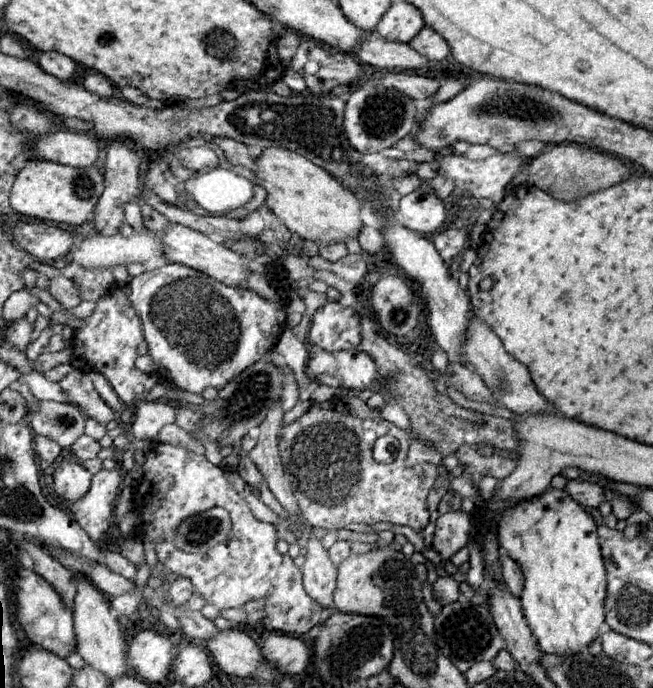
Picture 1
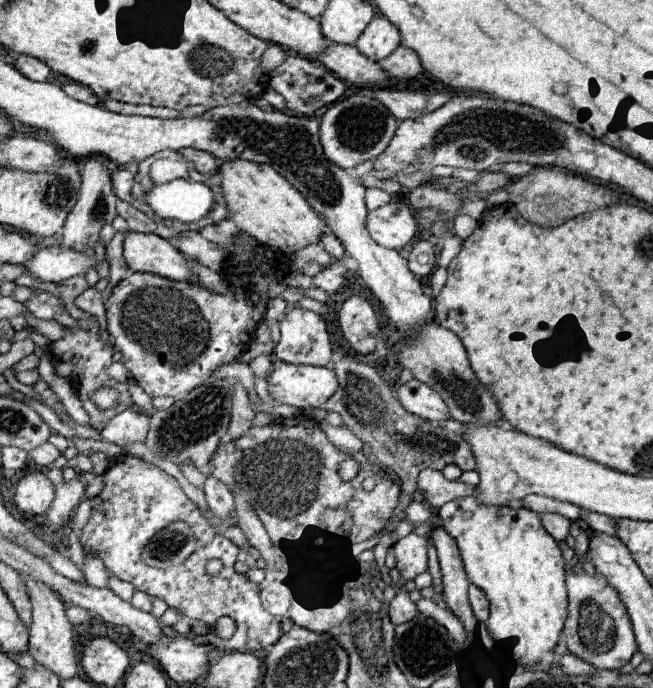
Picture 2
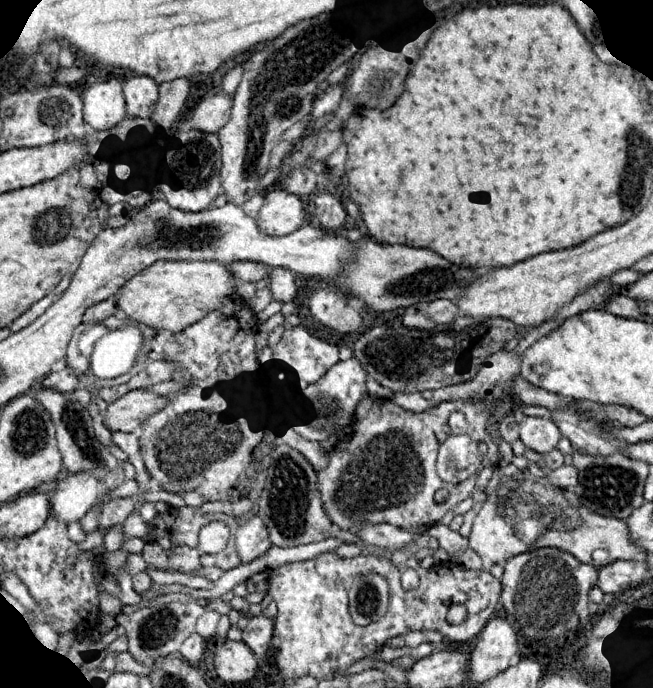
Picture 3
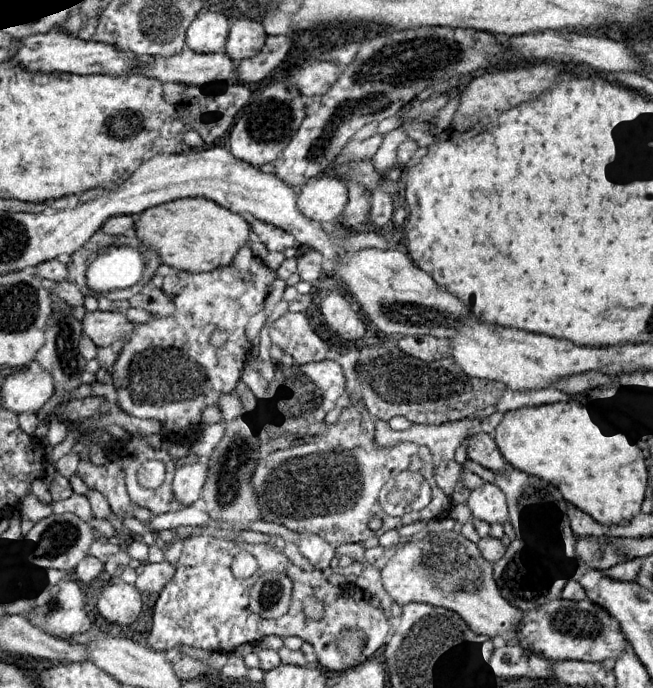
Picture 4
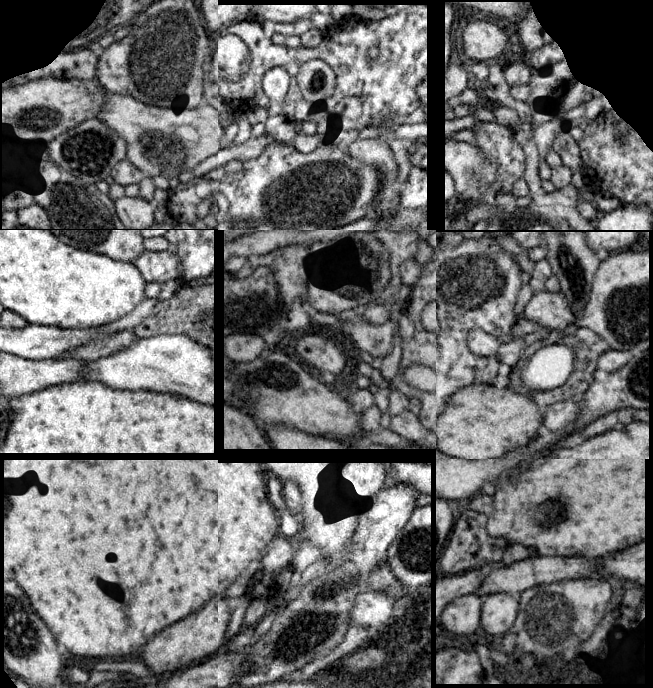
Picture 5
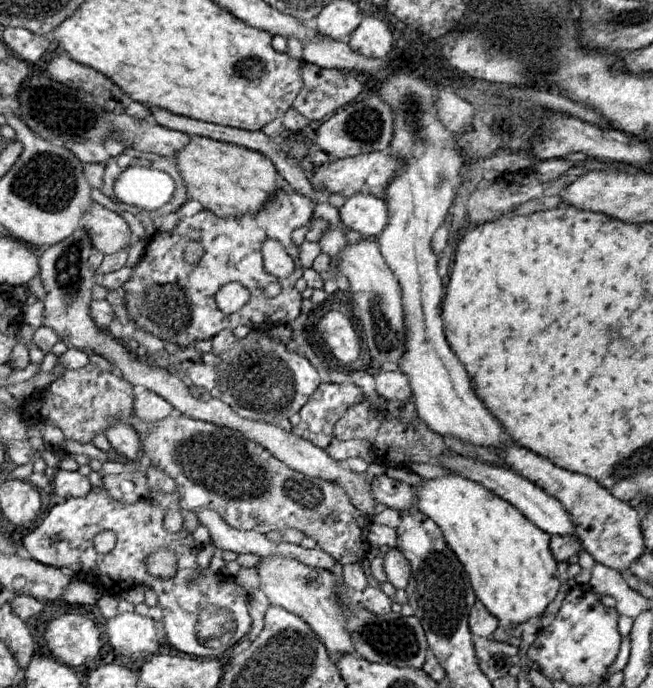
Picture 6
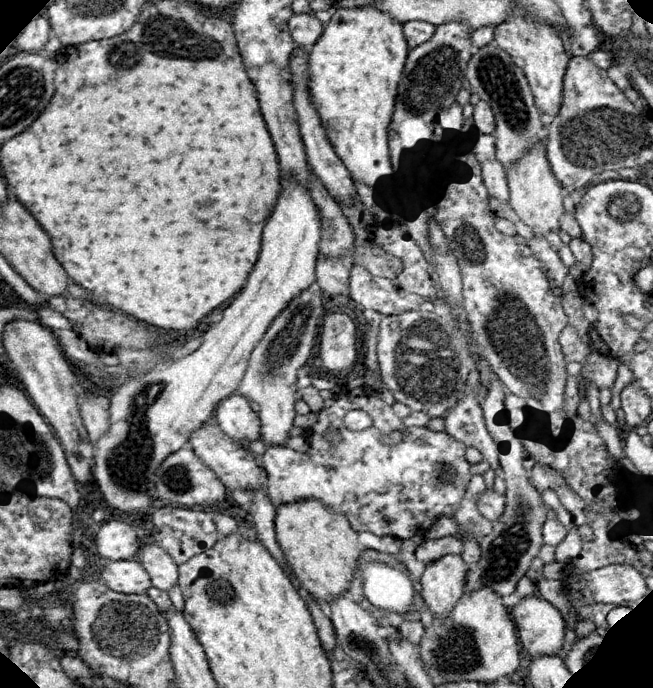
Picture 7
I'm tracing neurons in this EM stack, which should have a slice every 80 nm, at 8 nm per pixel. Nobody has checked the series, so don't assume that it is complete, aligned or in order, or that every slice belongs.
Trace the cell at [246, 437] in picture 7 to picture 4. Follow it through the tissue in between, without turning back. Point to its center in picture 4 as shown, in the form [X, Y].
[325, 198]

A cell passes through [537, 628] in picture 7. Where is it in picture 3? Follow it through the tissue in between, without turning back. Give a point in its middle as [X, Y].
[70, 502]

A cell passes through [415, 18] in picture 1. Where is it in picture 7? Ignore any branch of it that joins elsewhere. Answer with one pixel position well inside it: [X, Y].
[115, 539]

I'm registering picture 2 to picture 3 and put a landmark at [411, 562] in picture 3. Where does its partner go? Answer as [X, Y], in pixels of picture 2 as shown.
[228, 556]

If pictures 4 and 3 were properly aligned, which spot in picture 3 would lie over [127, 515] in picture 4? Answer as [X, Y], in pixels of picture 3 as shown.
[210, 582]

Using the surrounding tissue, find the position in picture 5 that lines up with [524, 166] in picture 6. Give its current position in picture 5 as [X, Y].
[268, 612]

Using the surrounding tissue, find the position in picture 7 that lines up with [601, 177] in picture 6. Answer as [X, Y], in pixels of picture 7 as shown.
[34, 283]

